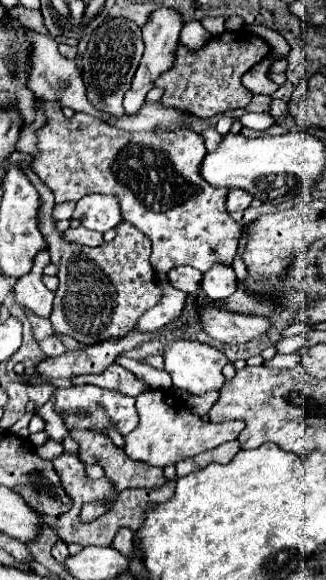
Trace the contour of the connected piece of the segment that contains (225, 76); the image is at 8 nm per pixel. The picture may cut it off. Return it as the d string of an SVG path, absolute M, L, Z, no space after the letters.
M248 30L224 32L208 40L198 50L190 50L188 46L178 44L174 52L174 68L168 68L166 74L158 76L156 88L164 90L162 102L166 106L180 108L198 118L212 118L228 110L246 108L252 100L252 92L242 86L240 78L268 54L270 46Z

